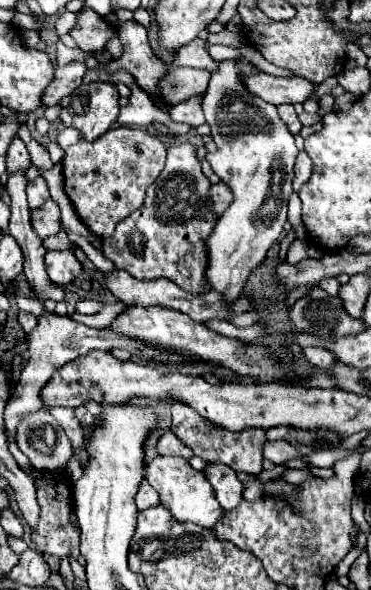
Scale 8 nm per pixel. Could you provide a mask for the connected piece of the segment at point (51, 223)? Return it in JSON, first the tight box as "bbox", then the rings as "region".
{"bbox":[32,200,60,238],"region":[[[48,200],[44,206],[32,210],[32,228],[36,228],[36,236],[40,238],[60,232],[60,210],[54,200]]]}

